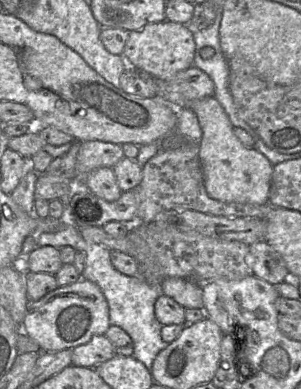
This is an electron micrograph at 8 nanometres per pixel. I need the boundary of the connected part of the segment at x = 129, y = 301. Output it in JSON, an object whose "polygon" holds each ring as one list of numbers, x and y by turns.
{"polygon":[[69,197,63,200,64,212,60,218,64,228,57,232,37,234,37,247,53,246,58,249,71,246,77,252,86,253,86,265,82,273,82,279,91,281,99,286,109,305,110,326,115,325,125,330,133,340,133,357,142,362,151,372,156,356,167,346,162,340,162,325,155,316,155,303,161,294,160,287,153,287,137,276,126,276,117,271,111,263,110,252,107,247,86,241,79,229,69,222,68,205]]}

